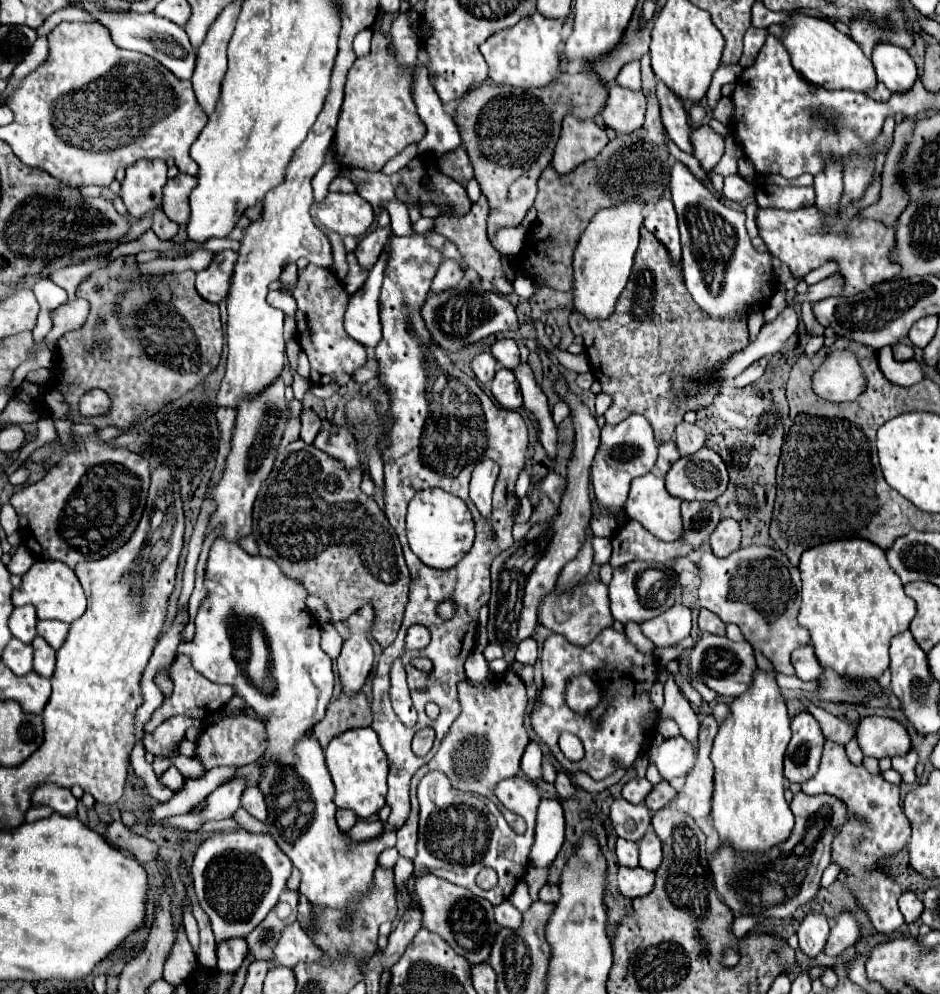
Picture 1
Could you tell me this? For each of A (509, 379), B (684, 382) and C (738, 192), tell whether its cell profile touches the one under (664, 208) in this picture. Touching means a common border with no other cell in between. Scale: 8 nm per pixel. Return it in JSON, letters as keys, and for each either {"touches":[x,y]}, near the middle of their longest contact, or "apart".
{"A":"apart","B":{"touches":[661,243]},"C":"apart"}

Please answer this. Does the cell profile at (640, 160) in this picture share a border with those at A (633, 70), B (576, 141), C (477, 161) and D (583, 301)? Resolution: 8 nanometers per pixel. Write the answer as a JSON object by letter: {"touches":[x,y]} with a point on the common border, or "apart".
{"A":{"touches":[640,75]},"B":{"touches":[580,163]},"C":{"touches":[537,183]},"D":{"touches":[587,226]}}

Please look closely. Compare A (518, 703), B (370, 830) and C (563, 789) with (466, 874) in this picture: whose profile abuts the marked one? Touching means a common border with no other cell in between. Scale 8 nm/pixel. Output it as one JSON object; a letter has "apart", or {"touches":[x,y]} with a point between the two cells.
{"A":{"touches":[450,781]},"B":"apart","C":"apart"}

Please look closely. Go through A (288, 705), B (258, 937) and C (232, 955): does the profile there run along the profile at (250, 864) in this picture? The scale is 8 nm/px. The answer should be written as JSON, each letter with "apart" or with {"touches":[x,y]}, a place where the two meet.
{"A":{"touches":[281,849]},"B":{"touches":[267,913]},"C":{"touches":[231,937]}}

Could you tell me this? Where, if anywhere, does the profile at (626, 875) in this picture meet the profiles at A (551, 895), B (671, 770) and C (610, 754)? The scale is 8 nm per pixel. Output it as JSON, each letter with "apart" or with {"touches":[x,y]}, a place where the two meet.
{"A":"apart","B":"apart","C":"apart"}

